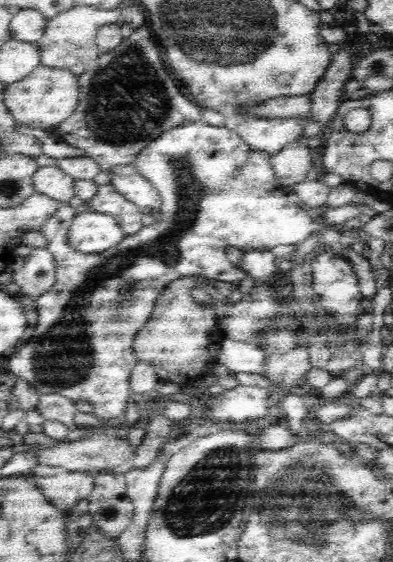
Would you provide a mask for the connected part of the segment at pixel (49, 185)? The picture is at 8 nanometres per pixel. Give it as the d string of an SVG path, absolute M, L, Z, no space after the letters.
M40 167L33 176L34 190L38 194L52 198L59 203L69 203L76 198L74 178L64 172L62 167Z

